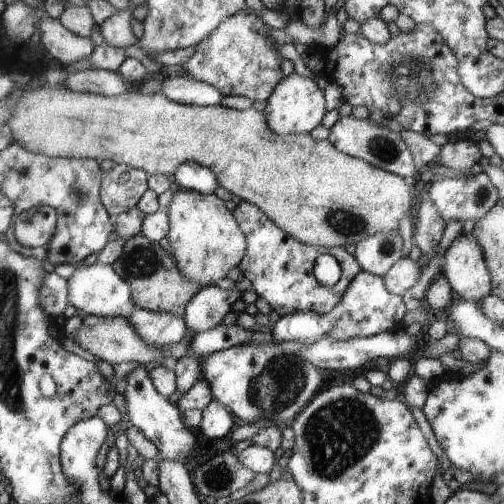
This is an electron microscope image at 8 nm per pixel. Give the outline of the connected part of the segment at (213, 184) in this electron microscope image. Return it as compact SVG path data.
M181 163L172 174L176 188L213 194L219 188L217 175L210 168L199 163Z

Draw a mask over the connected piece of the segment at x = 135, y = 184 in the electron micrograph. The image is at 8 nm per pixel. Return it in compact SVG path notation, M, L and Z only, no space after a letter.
M119 163L106 173L102 182L102 201L113 219L137 207L141 197L150 189L149 177L144 170Z

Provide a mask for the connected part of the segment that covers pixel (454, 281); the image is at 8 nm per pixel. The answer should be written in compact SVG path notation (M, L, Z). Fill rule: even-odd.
M460 233L443 256L442 273L451 283L454 291L467 301L480 303L492 293L492 274L487 264L483 247L472 233Z

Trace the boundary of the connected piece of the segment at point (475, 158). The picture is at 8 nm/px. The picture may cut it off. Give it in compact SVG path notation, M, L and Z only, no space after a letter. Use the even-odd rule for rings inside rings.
M456 140L442 146L438 156L438 164L453 168L456 171L468 173L479 162L481 150L473 140Z

